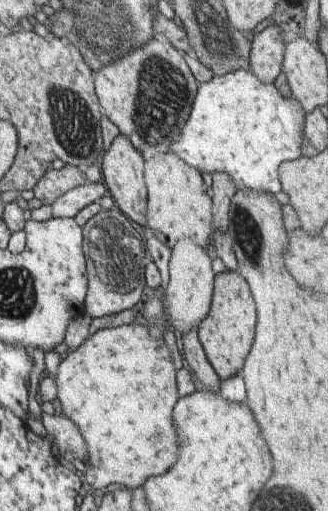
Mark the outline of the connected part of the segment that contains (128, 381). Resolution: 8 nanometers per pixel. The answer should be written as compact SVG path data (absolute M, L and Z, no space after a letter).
M137 321L99 329L78 349L69 350L60 362L58 373L53 378L58 387L56 399L62 405L62 413L84 437L92 463L84 475L93 489L123 485L133 490L143 486L152 475L156 477L176 463L180 443L174 439L176 431L172 429L172 409L181 396L171 355L164 339L154 339L150 327Z

